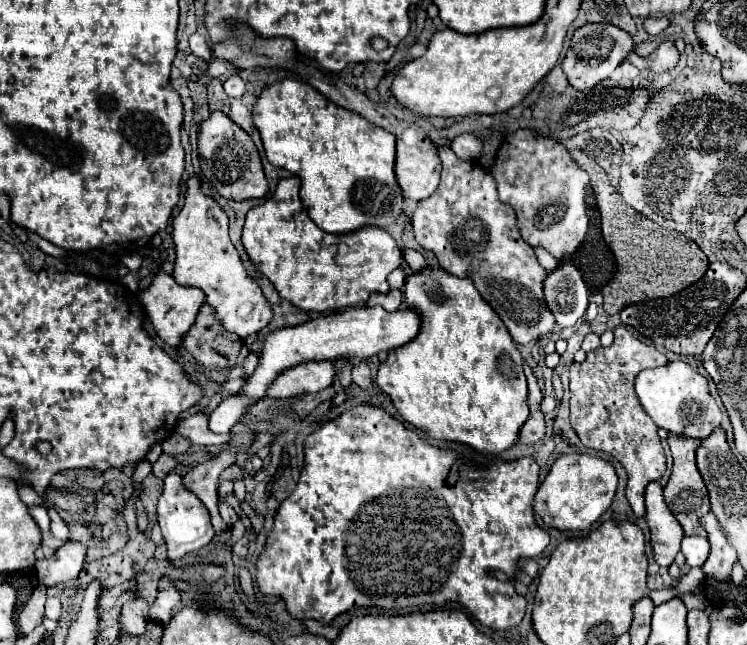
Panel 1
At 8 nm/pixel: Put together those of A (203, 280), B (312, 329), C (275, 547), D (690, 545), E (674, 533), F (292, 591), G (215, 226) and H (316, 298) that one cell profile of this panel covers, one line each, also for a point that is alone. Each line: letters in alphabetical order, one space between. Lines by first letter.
A G
B
C F
D
E
H

